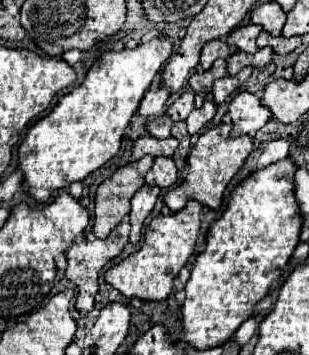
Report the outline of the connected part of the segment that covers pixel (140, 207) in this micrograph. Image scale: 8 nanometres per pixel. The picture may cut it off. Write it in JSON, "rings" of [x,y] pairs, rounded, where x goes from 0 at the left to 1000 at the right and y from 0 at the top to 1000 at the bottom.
{"rings":[[[466,518],[466,524],[434,546],[434,558],[427,558],[427,592],[421,592],[421,631],[427,631],[421,682],[427,682],[427,687],[447,687],[447,682],[453,682],[466,620],[472,620],[479,603],[492,597],[511,546],[518,546],[518,530],[511,530],[511,524],[479,524],[479,518]]]}

